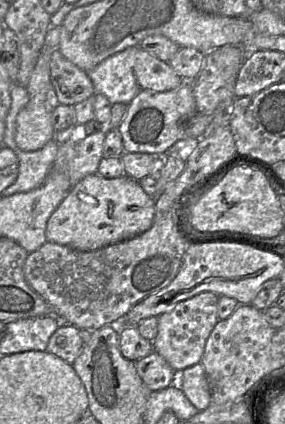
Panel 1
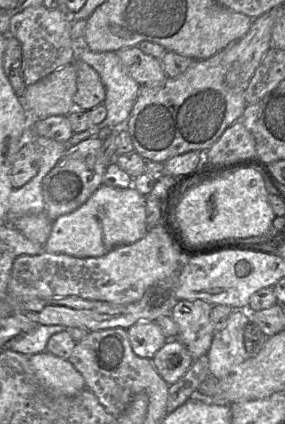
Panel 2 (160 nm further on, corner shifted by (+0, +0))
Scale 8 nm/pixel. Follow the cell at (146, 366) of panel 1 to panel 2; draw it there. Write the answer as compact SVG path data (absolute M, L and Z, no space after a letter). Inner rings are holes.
M167 339L152 362L162 379L168 385L172 385L185 375L194 359L180 341Z

